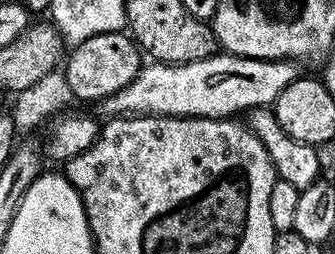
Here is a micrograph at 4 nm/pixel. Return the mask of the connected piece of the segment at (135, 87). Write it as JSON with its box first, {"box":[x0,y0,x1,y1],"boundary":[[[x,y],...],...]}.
{"box":[103,51,302,117],"boundary":[[[218,51],[195,63],[167,65],[145,63],[123,91],[106,97],[103,108],[109,115],[156,115],[159,117],[228,117],[248,114],[250,109],[272,106],[283,87],[302,76],[293,59],[268,61]]]}

